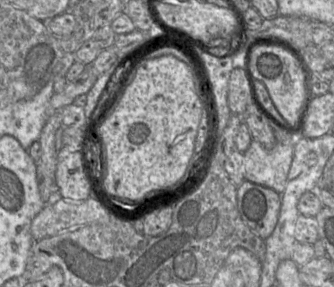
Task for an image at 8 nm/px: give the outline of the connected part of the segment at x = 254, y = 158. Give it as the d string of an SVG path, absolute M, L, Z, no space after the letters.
M253 140L244 153L245 180L282 194L288 183L293 157L294 144L277 143L274 148L267 150Z

